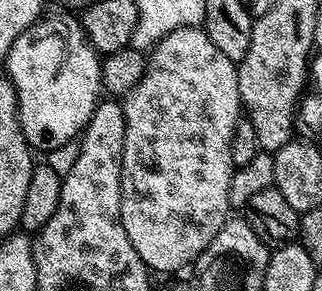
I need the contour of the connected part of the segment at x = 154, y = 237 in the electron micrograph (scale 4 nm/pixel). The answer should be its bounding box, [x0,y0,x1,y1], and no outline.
[121,25,243,274]

